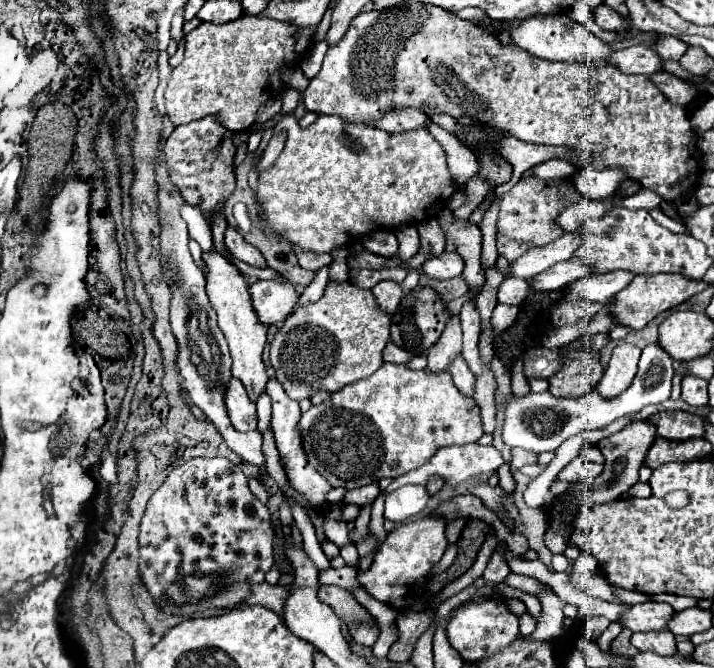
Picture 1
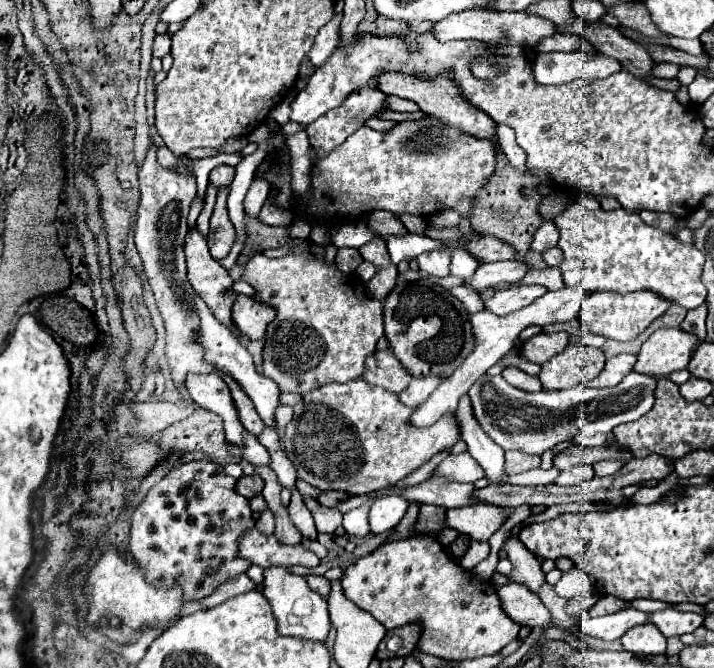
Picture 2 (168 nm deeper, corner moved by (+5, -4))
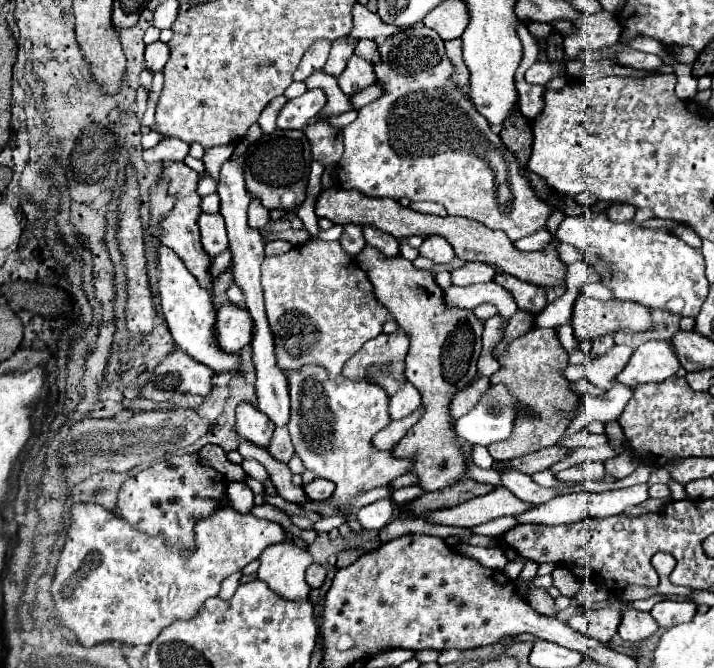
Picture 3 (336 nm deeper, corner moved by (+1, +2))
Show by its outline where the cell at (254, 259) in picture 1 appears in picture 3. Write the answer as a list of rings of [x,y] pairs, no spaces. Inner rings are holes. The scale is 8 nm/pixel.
[[[201,214],[199,220],[197,220],[197,226],[199,226],[199,232],[201,232],[203,250],[211,258],[229,248],[223,216],[219,216],[219,214]]]

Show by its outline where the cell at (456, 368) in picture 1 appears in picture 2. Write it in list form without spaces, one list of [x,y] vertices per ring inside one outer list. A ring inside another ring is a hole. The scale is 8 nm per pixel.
[[[465,394],[465,398],[461,398],[461,402],[457,406],[457,418],[459,418],[459,426],[461,426],[461,438],[467,442],[469,454],[481,464],[489,482],[493,482],[493,484],[501,482],[505,476],[503,448],[497,446],[489,438],[489,434],[485,434],[481,430],[481,426],[477,426],[477,420],[473,418],[473,406],[469,402],[469,394]]]

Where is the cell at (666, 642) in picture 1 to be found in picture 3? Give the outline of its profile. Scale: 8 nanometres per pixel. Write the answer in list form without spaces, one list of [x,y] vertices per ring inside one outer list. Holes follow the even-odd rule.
[[[633,608],[621,610],[621,624],[617,634],[627,642],[641,642],[657,632],[657,622],[649,612],[639,612]]]

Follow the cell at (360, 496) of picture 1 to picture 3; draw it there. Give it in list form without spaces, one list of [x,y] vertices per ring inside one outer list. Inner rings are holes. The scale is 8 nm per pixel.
[[[315,478],[313,482],[305,484],[305,496],[309,496],[309,500],[327,500],[333,490],[335,490],[335,484],[327,484],[329,480],[321,480],[321,478]]]

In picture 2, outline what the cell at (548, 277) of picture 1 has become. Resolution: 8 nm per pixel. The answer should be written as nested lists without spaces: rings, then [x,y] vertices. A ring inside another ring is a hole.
[[[517,284],[509,290],[499,290],[493,294],[493,298],[485,300],[485,308],[491,310],[493,314],[497,316],[505,316],[505,314],[511,314],[519,308],[525,308],[529,306],[535,298],[543,296],[547,292],[545,286],[539,286],[539,284],[531,284],[531,286],[525,286],[525,284]]]

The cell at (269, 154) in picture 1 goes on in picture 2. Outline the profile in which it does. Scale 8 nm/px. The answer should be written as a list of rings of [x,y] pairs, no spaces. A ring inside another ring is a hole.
[[[255,178],[253,184],[249,186],[247,196],[245,196],[245,212],[249,216],[257,216],[267,194],[269,194],[269,182],[265,182],[263,178]]]

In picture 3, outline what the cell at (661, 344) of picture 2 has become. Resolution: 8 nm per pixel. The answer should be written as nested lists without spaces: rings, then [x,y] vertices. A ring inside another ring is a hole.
[[[649,340],[633,352],[629,364],[617,374],[617,382],[625,386],[663,382],[673,376],[679,366],[681,364],[669,340]]]

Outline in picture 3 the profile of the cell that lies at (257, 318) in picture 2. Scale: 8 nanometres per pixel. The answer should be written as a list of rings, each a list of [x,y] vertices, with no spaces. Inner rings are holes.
[[[223,304],[215,320],[215,342],[223,352],[239,352],[253,336],[253,320],[245,308]]]

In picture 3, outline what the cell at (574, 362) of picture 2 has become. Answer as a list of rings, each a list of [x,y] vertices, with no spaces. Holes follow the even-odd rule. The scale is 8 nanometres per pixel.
[[[605,334],[605,336],[597,338],[597,340],[593,342],[591,356],[601,356],[601,354],[603,354],[603,352],[607,352],[613,344],[615,344],[615,342],[613,342],[613,336],[611,336],[611,334]]]

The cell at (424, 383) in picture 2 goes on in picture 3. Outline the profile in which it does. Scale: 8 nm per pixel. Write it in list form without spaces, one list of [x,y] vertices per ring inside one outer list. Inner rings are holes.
[[[405,384],[391,400],[389,400],[389,418],[391,420],[399,420],[409,416],[413,410],[417,410],[421,404],[421,394],[417,392],[417,388],[413,388],[413,384]]]

